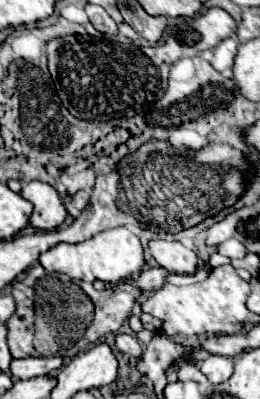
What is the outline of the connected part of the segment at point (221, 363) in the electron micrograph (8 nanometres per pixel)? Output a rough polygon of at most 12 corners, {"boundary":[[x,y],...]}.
{"boundary":[[209,355],[201,371],[211,383],[223,383],[233,373],[233,361]]}

